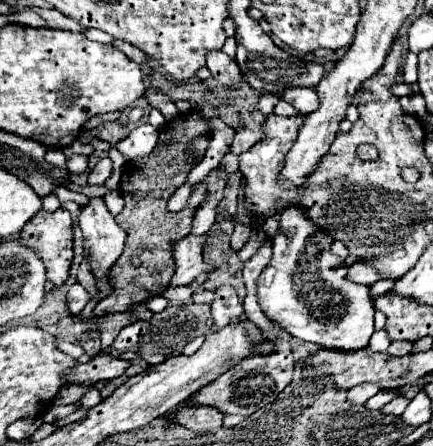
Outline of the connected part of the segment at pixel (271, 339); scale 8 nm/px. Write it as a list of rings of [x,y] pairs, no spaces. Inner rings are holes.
[[[266,240],[258,252],[244,264],[244,282],[246,282],[246,288],[248,288],[248,294],[244,298],[244,312],[246,316],[264,332],[266,336],[266,342],[268,344],[274,344],[274,352],[270,354],[252,354],[250,358],[244,358],[242,362],[238,362],[234,368],[230,368],[228,372],[224,372],[222,376],[218,376],[218,380],[206,384],[202,390],[194,392],[190,396],[190,400],[194,404],[200,404],[200,406],[212,406],[216,410],[220,410],[222,414],[242,414],[242,416],[250,416],[254,414],[256,410],[260,410],[264,406],[264,402],[272,402],[282,390],[284,386],[292,380],[292,370],[294,370],[294,356],[290,352],[290,334],[288,332],[282,332],[282,328],[278,328],[274,322],[270,322],[262,310],[258,308],[258,302],[256,302],[256,296],[254,296],[254,290],[252,290],[252,284],[254,280],[258,278],[258,272],[262,272],[262,268],[270,262],[270,248],[272,248],[272,242]]]

